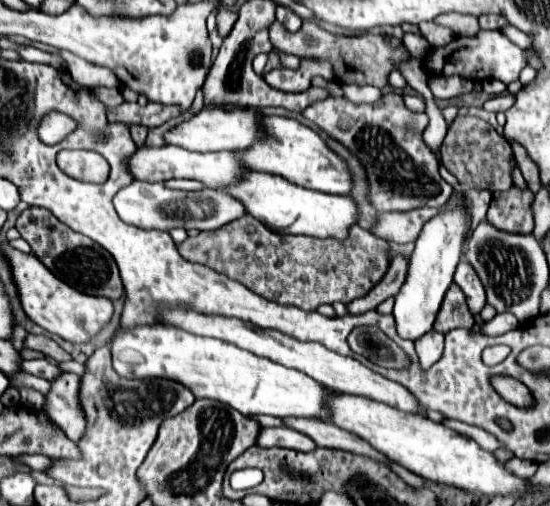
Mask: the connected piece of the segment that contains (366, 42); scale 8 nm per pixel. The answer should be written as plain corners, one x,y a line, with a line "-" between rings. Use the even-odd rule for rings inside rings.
304,20
302,28
298,32
288,32
280,22
274,22
270,26
270,40
274,48
300,56
300,58
326,58
334,66
336,80
342,84
372,84
378,88
384,88
388,72
394,70
394,62
404,60
408,56
408,50
402,48
390,48
386,40
378,34
362,34
362,36
340,36
332,34
328,30
322,30
316,22

